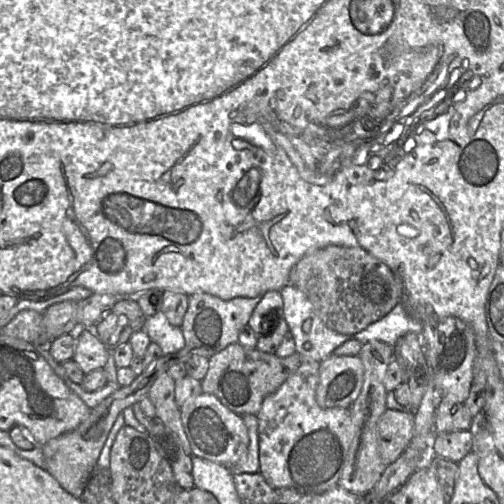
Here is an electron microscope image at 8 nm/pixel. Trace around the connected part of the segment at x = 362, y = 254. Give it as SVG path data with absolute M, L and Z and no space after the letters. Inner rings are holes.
M329 245L324 248L315 249L305 254L291 270L290 283L301 290L312 303L316 314L322 319L330 329L346 335L354 335L364 330L370 324L380 320L388 314L398 303L403 303L403 283L400 278L381 260L360 247L344 247L339 245Z

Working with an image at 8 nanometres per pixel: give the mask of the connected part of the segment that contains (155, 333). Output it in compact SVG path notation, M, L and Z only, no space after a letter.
M162 312L147 317L142 330L159 345L164 355L176 353L185 345L181 327L170 324Z

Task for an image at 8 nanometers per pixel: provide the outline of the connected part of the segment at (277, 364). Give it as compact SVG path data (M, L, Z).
M235 342L209 357L208 371L201 380L202 393L213 394L236 414L257 415L263 400L274 393L300 364L301 356L297 352L282 358Z

